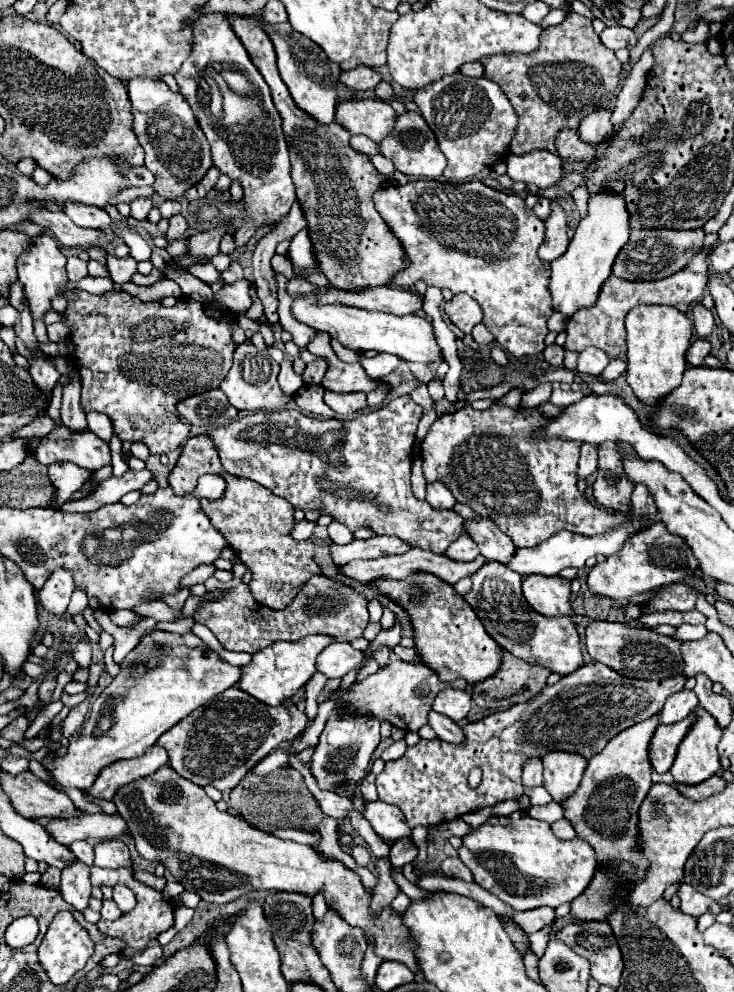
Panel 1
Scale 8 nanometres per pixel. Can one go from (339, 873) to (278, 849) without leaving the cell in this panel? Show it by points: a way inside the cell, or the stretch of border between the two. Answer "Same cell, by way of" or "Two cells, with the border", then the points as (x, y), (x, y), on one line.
Same cell, by way of (317, 871), (306, 862)

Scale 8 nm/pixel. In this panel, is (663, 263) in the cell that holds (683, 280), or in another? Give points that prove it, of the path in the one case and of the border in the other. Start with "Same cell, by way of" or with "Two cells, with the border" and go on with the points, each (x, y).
Two cells, with the border (611, 275), (633, 282), (665, 279), (684, 269), (700, 253), (703, 247)

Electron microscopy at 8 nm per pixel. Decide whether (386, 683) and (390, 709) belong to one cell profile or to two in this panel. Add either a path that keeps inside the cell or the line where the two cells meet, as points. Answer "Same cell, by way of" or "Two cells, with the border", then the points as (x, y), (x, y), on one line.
Same cell, by way of (394, 707)

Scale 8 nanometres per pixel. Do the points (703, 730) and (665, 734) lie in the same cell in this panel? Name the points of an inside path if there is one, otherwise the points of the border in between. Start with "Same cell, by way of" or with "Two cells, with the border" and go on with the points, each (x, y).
Two cells, with the border (670, 772), (680, 748), (680, 743), (683, 741), (685, 734), (688, 734), (688, 731), (692, 729), (693, 722), (697, 718), (695, 712)

